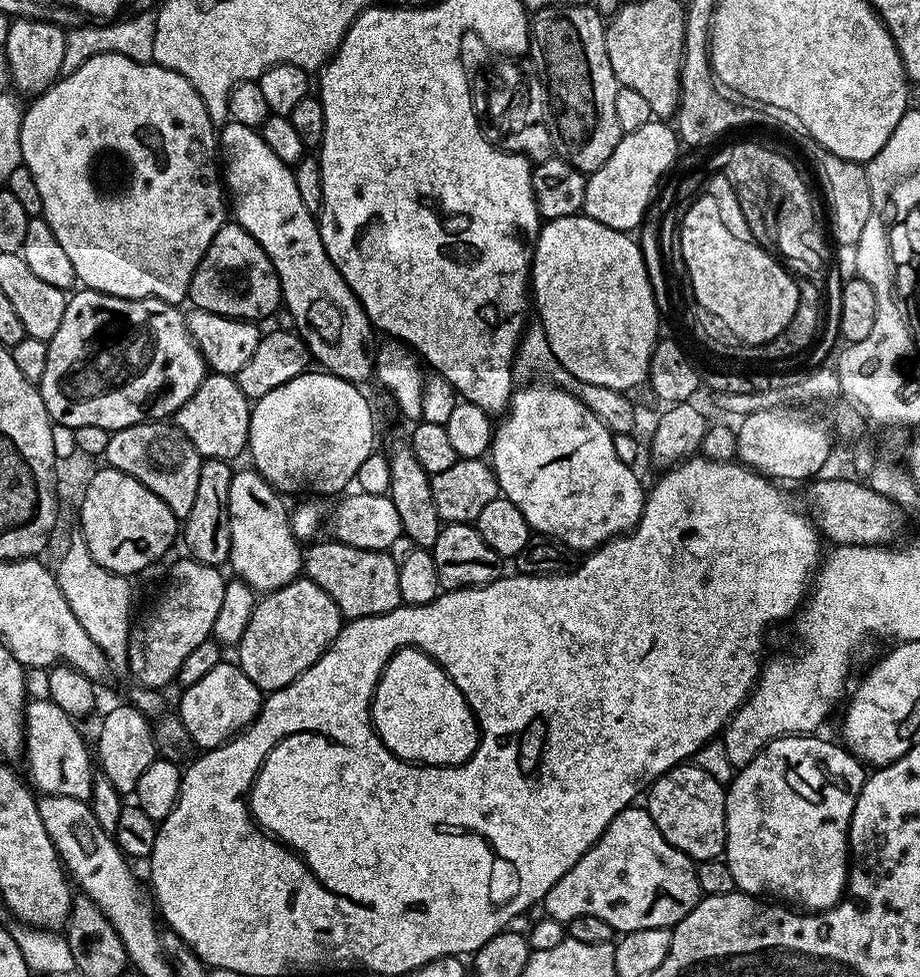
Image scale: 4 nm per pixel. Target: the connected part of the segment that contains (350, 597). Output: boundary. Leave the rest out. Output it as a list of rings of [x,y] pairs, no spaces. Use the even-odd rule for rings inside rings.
[[[331,538],[324,539],[307,545],[302,556],[302,572],[307,579],[322,586],[322,590],[326,590],[330,598],[334,598],[341,617],[357,620],[386,614],[401,607],[398,560],[395,555],[392,557],[388,552],[358,550],[354,546],[339,544]]]

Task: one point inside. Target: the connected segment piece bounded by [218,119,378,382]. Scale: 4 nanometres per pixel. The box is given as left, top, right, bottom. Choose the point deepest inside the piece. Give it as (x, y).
(263, 191)

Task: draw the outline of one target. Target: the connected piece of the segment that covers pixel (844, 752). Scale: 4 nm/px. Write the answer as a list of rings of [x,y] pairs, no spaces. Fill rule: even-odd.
[[[820,734],[779,736],[777,740],[771,740],[751,762],[739,769],[731,783],[727,785],[724,797],[724,805],[726,806],[726,842],[724,843],[723,859],[728,861],[730,874],[734,874],[734,882],[739,891],[761,898],[779,898],[781,901],[791,902],[808,912],[823,912],[824,909],[832,908],[837,902],[844,899],[848,886],[848,866],[850,863],[848,827],[850,826],[850,818],[854,814],[854,802],[858,802],[858,794],[862,790],[866,779],[866,768],[847,748],[839,743],[836,744],[823,740]]]

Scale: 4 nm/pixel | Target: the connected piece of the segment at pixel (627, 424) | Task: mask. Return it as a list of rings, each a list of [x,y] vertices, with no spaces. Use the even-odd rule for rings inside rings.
[[[539,326],[529,327],[520,338],[520,347],[516,350],[514,372],[521,381],[528,382],[533,378],[547,378],[551,383],[573,392],[583,404],[592,410],[596,417],[609,428],[612,433],[629,432],[635,433],[636,408],[632,405],[631,395],[610,390],[606,386],[594,386],[581,380],[576,380],[564,367],[557,362],[550,350],[550,342],[546,338],[543,328]]]

